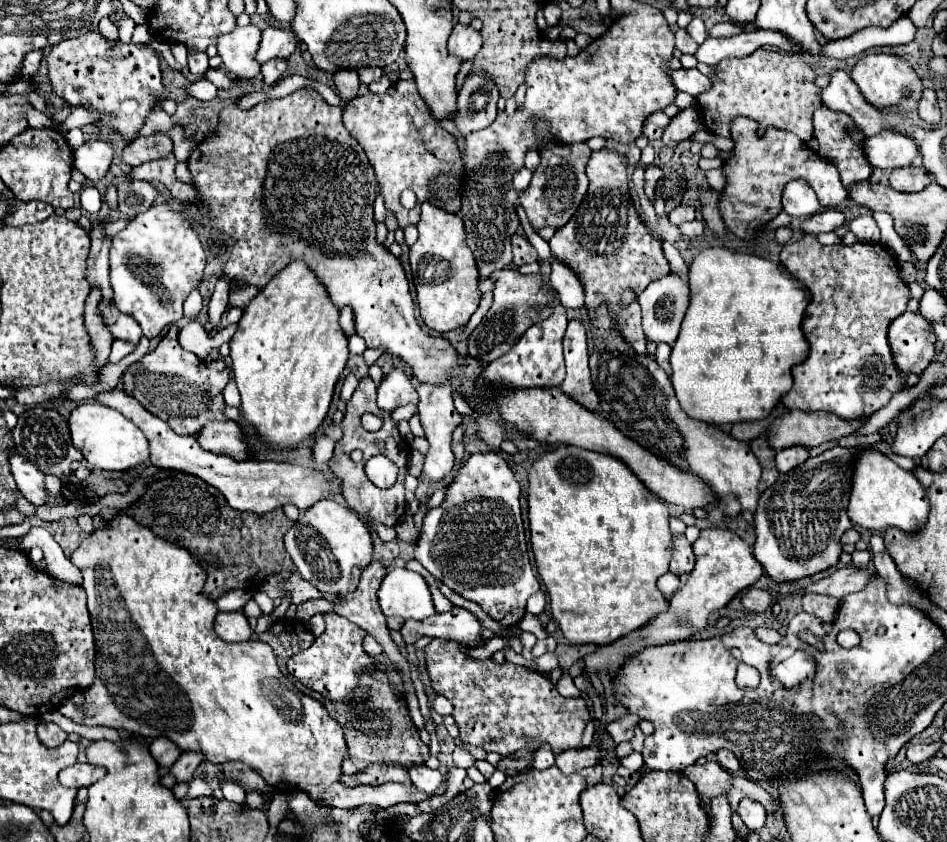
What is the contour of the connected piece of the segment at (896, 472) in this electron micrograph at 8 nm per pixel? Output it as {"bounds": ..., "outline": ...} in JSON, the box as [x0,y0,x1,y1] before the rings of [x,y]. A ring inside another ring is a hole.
{"bounds":[848,447,930,533],"outline":[[[872,447],[862,449],[856,455],[848,505],[848,517],[854,525],[866,527],[870,531],[886,531],[888,527],[898,527],[902,531],[914,533],[920,527],[924,527],[928,511],[930,503],[926,491],[910,471],[904,471],[890,457]]]}

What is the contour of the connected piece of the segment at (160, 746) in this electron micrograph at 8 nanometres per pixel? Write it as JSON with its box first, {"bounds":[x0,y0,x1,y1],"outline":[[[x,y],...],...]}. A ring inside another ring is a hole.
{"bounds":[150,737,182,767],"outline":[[[160,737],[152,741],[150,753],[160,767],[172,767],[176,759],[182,755],[182,749],[176,743],[170,743],[166,737]]]}

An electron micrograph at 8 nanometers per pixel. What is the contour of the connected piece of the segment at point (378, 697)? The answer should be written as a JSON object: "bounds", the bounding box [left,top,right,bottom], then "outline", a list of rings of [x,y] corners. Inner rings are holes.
{"bounds":[322,665,430,775],"outline":[[[372,665],[368,673],[360,675],[360,679],[362,685],[366,687],[360,699],[362,705],[354,705],[358,703],[354,699],[344,699],[344,701],[322,699],[328,713],[340,723],[344,731],[344,739],[348,743],[348,757],[342,761],[342,773],[354,775],[360,769],[366,769],[366,765],[380,761],[396,761],[402,767],[426,763],[426,759],[430,757],[428,745],[422,743],[422,739],[418,737],[418,729],[408,715],[404,695],[390,685],[386,671]]]}

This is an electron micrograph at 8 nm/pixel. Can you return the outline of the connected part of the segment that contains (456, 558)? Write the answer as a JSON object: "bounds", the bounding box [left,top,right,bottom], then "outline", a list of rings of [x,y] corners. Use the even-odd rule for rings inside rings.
{"bounds":[414,451,540,629],"outline":[[[480,451],[470,455],[470,459],[458,469],[456,477],[446,489],[446,497],[440,507],[430,509],[424,517],[420,537],[414,547],[414,559],[422,563],[432,577],[448,585],[454,593],[464,599],[476,601],[502,629],[516,625],[526,613],[526,601],[532,593],[540,589],[538,579],[532,573],[532,565],[526,551],[524,527],[520,517],[520,483],[514,479],[500,451]]]}

